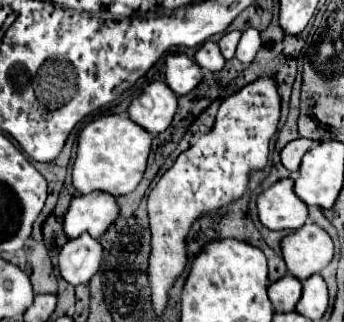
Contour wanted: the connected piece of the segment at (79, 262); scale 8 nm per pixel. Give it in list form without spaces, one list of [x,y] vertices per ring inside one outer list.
[[[83,233],[63,245],[59,253],[59,273],[71,285],[89,283],[89,279],[99,271],[103,259],[103,247]]]

